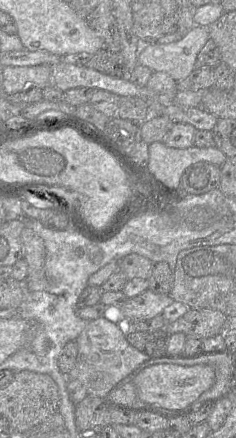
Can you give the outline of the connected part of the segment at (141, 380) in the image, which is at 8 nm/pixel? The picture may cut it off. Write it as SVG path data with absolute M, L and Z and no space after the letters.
M158 364L144 367L138 370L132 377L131 384L136 388L136 392L141 401L149 403L146 405L156 406L162 410L180 409L196 401L204 392L209 390L215 382L215 371L212 367L203 364L194 366L181 366L175 364Z

